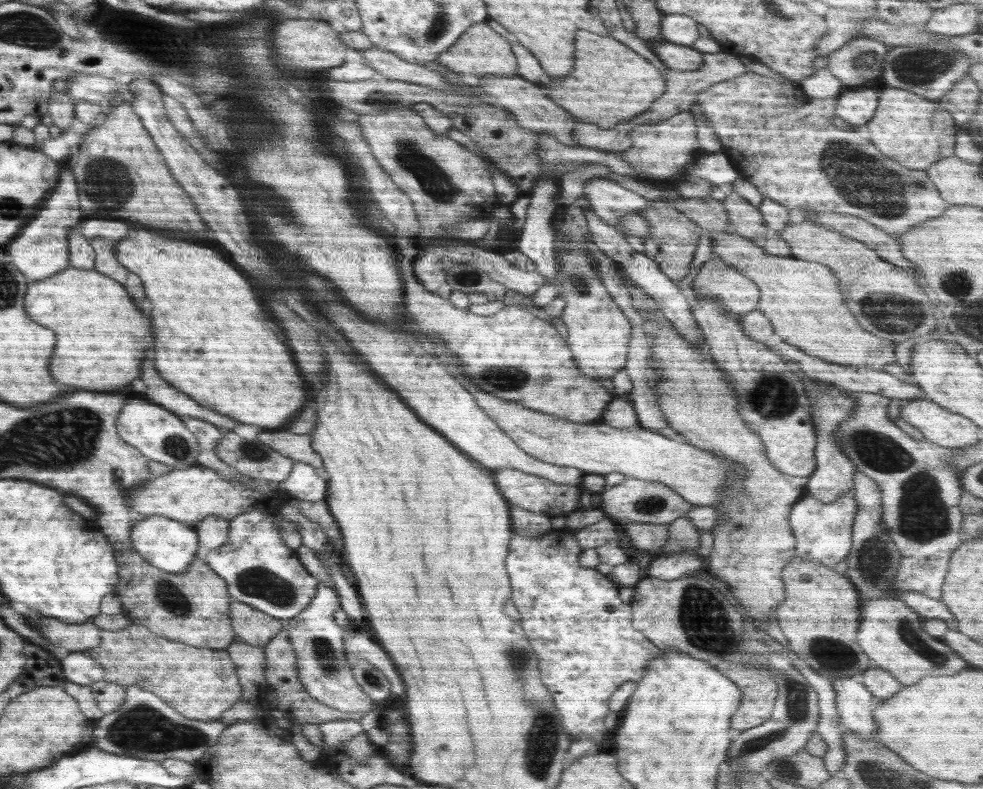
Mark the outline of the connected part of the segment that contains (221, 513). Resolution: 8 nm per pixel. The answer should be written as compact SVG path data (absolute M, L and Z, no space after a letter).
M200 465L183 469L172 469L163 475L154 475L143 485L129 490L127 506L131 510L144 514L144 516L165 516L172 520L196 526L206 516L214 515L231 521L248 511L261 510L261 513L269 516L269 519L277 522L282 542L291 549L302 546L301 533L295 524L281 514L281 506L288 500L288 495L278 490L278 484L266 481L271 487L268 494L260 494L257 490L237 482L227 480L220 476L215 470Z

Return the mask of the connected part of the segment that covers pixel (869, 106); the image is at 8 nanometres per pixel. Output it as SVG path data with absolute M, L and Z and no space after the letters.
M852 88L837 96L835 116L842 118L852 126L864 126L878 108L880 92L874 88Z

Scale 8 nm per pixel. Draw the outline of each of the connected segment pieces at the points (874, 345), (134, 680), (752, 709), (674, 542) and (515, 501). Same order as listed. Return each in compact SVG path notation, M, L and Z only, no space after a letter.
M715 232L712 237L714 256L758 286L758 310L770 320L774 332L780 334L784 342L797 346L806 354L848 366L882 371L886 365L895 362L897 343L874 336L856 323L828 266L804 262L793 256L773 256L755 242L736 233Z
M131 624L118 632L103 630L101 643L82 653L91 656L105 670L105 681L144 688L153 692L186 718L218 721L223 712L240 702L241 686L237 666L226 650L195 647L160 638L148 627Z
M730 664L718 668L726 678L730 678L742 692L742 702L736 714L730 720L730 726L741 733L746 728L760 726L766 722L775 707L776 694L779 690L771 674L760 672L760 668L744 666L744 664Z
M682 515L669 524L668 540L665 546L655 555L671 554L681 550L699 551L700 530L697 529L686 515Z
M513 468L497 470L494 476L499 492L510 505L518 506L533 513L546 515L550 519L557 516L566 517L572 510L575 510L575 505L579 501L582 489L580 483L555 484L541 476L526 474Z

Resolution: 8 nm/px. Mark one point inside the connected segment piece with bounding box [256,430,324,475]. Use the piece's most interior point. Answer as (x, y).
(299, 448)

